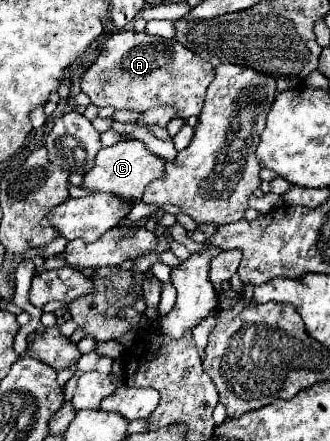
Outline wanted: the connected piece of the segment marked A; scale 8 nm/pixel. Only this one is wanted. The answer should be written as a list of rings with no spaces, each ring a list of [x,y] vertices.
[[[120,30],[106,40],[94,64],[82,74],[80,88],[98,108],[112,106],[116,110],[144,112],[154,106],[172,106],[178,116],[186,120],[202,112],[206,88],[214,76],[212,64],[200,60],[176,40],[148,36],[146,32]]]

